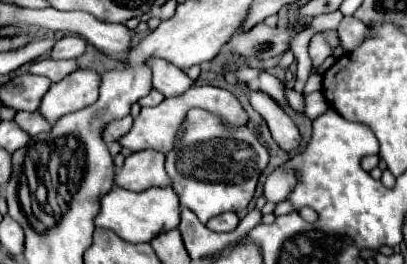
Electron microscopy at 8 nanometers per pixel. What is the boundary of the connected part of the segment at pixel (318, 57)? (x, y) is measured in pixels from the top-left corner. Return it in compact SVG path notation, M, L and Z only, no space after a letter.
M315 33L311 43L308 46L308 53L312 60L312 66L318 68L331 53L329 53L329 45L325 43L323 35L321 33Z

